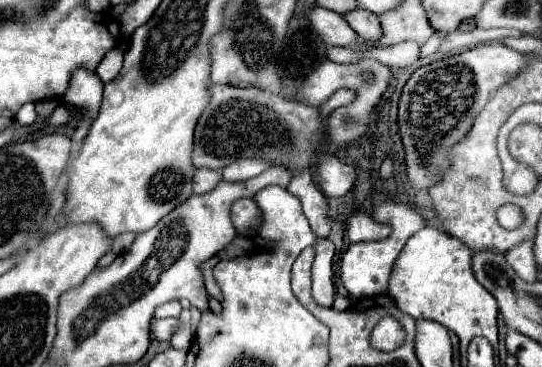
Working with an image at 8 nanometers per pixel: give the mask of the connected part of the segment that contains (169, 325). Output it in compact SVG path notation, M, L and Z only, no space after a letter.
M151 319L151 333L157 341L169 341L177 327L177 319Z

